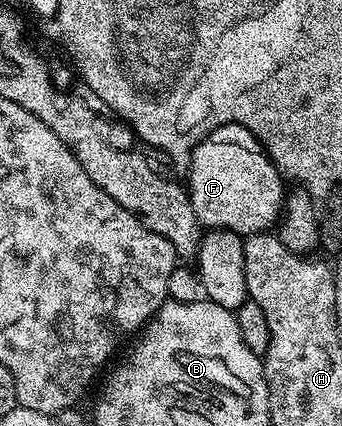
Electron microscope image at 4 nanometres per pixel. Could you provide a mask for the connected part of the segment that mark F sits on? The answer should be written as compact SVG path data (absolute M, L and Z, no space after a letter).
M228 123L222 127L212 128L208 136L193 148L187 174L189 174L189 183L187 182L189 200L202 228L234 231L236 235L242 237L259 235L276 228L281 218L281 209L285 205L287 187L281 184L283 176L277 170L276 162L258 146L249 130L243 125Z

